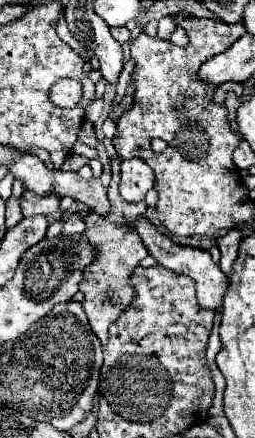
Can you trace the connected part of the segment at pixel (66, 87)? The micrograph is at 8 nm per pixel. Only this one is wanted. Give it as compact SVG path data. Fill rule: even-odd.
M61 79L49 91L49 99L57 107L75 107L83 96L83 87L77 79Z

